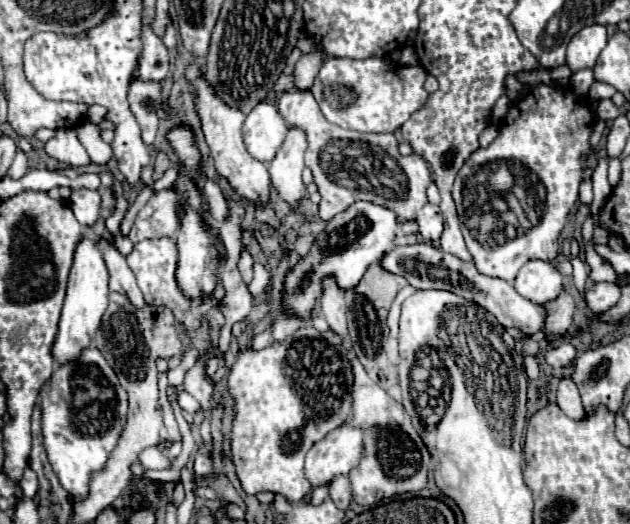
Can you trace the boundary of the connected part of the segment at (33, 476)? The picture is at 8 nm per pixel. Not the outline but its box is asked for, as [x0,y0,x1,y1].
[18,467,39,498]

